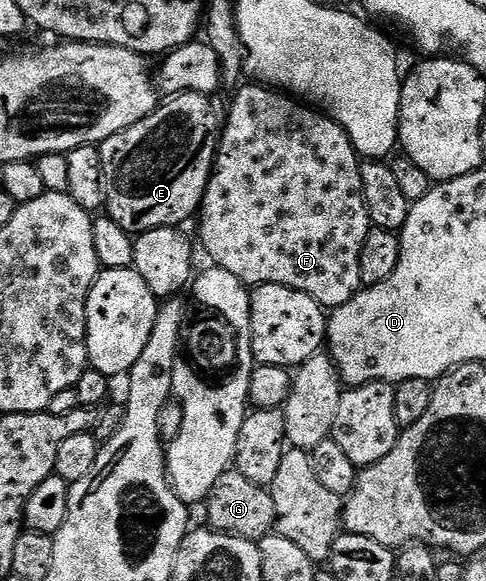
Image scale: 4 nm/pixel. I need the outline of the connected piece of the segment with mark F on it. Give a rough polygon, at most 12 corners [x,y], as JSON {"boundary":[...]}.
{"boundary":[[241,86],[200,243],[249,288],[362,290],[361,156],[323,111]]}

